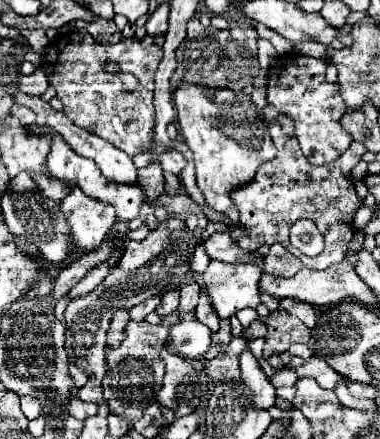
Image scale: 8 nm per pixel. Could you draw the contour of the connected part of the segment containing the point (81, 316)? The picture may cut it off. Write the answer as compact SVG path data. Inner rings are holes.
M169 214L159 226L141 242L127 242L125 254L109 276L85 298L75 298L69 302L65 310L67 330L65 344L71 362L83 368L89 376L101 380L107 372L105 364L105 334L109 330L109 322L115 310L129 310L135 304L161 294L169 284L177 278L183 278L191 268L193 250L197 246L197 238L189 232L183 218Z

